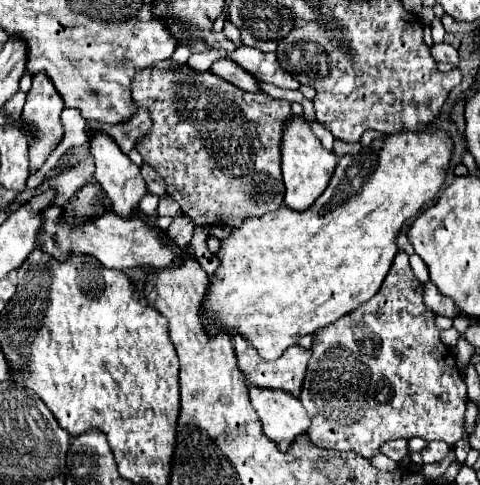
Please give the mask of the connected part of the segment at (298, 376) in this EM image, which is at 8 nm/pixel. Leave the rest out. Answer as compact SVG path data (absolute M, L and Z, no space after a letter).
M233 344L233 348L237 356L237 366L247 384L253 384L257 388L285 390L293 396L299 396L311 350L293 346L287 348L279 360L265 362L259 358L257 352L253 352L249 344Z

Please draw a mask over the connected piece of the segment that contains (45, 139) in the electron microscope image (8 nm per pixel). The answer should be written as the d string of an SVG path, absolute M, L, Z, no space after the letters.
M39 72L37 76L33 76L33 86L31 86L29 94L27 94L27 102L25 102L25 108L23 108L23 114L21 114L23 122L27 122L25 128L27 128L29 132L33 132L33 136L27 134L27 138L29 138L31 172L35 172L37 168L41 168L43 162L47 160L47 156L49 156L49 154L55 150L55 146L61 142L61 138L63 138L61 112L63 112L63 108L65 108L65 104L63 104L63 100L61 100L61 96L57 96L57 90L53 88L53 82L51 82L45 74L41 74L41 72Z

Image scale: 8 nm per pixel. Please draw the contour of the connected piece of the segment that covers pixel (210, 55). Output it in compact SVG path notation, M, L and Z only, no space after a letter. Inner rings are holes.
M221 50L197 52L197 54L193 54L193 56L187 60L187 64L191 64L191 68L195 68L195 70L199 72L199 70L207 70L209 64L213 64L215 60L219 60L219 58L223 58L223 56L227 56L227 52L221 52Z

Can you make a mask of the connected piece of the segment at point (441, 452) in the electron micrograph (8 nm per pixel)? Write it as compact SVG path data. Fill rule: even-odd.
M427 442L427 446L421 450L423 464L431 464L431 462L443 460L449 450L451 450L451 446L445 444L445 442Z

